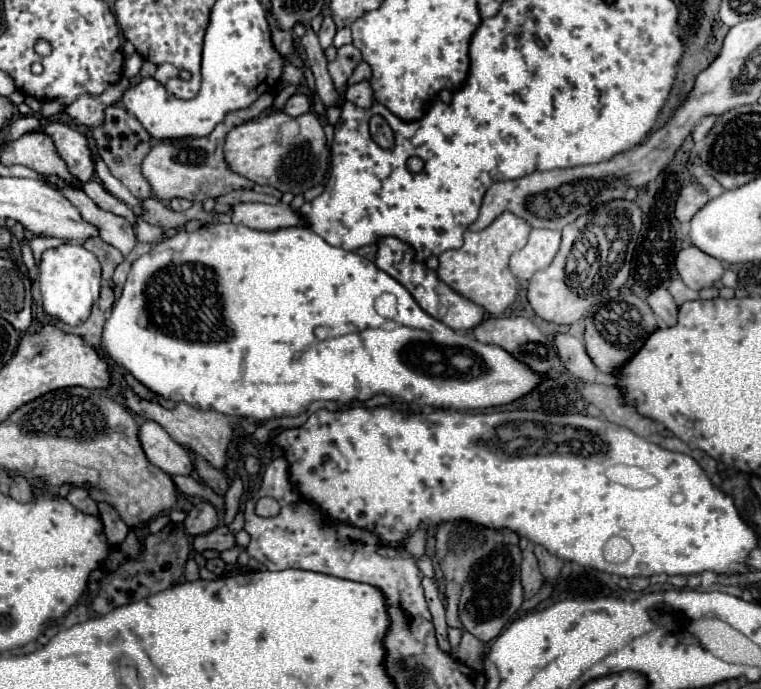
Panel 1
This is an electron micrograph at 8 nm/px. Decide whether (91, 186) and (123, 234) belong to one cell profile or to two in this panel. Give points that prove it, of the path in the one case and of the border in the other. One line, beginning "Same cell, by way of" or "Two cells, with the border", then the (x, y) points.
Two cells, with the border (83, 190), (97, 206), (113, 214), (123, 216), (135, 228)

